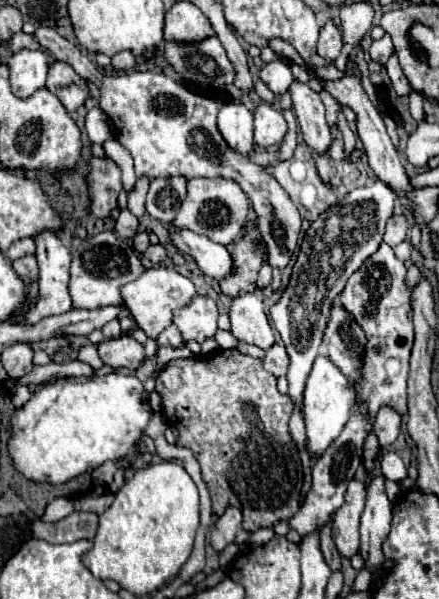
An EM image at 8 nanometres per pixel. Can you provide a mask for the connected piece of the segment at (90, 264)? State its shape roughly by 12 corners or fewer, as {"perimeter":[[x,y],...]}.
{"perimeter":[[114,232],[72,252],[74,308],[122,306],[146,268]]}

